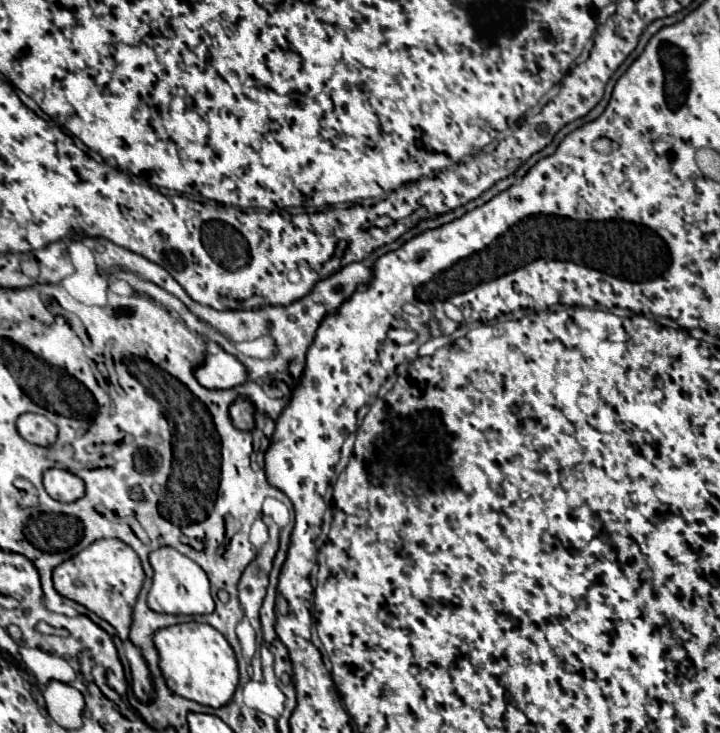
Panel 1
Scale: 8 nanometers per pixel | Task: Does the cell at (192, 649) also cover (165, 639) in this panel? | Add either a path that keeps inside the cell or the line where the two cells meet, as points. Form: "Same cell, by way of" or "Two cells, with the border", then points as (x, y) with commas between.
Same cell, by way of (179, 637)

